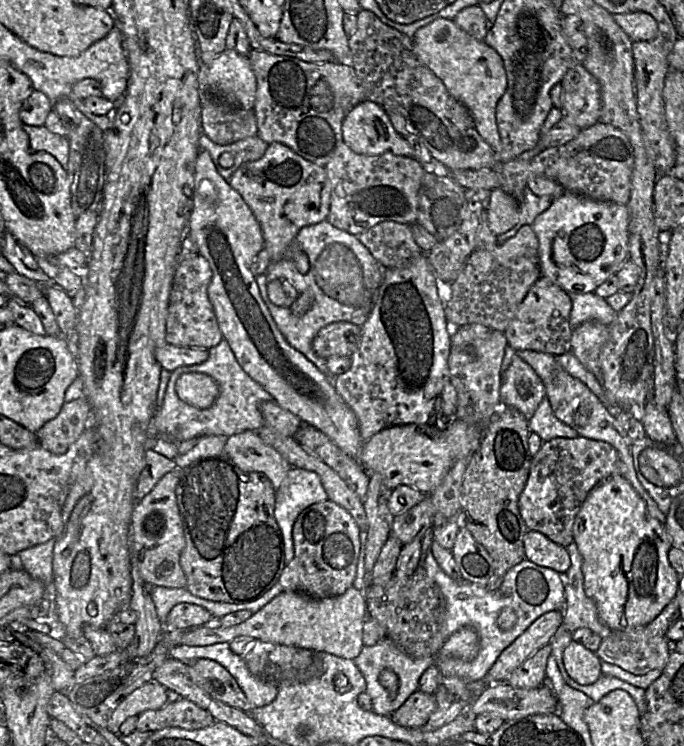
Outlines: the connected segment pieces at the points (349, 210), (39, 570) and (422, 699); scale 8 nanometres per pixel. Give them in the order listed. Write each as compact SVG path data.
M340 143L324 169L330 185L327 221L334 227L358 236L384 221L408 225L416 222L419 189L425 173L416 158L392 153L362 155Z
M55 539L45 543L35 545L19 552L22 567L34 579L43 583L47 589L46 598L53 602L53 556L54 556Z
M417 690L395 710L390 718L392 722L404 728L421 728L436 709L434 694Z

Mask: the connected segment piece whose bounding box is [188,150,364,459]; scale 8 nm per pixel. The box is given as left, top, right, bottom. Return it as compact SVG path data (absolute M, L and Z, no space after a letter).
M200 150L196 159L195 171L194 171L194 188L193 188L193 210L188 223L188 234L195 240L199 253L207 260L209 263L210 269L212 271L211 282L208 287L208 295L210 302L213 306L219 328L221 333L229 343L238 363L243 368L243 370L256 382L258 382L268 393L271 394L273 400L275 400L279 406L283 409L290 411L294 415L300 418L302 424L310 425L317 430L321 431L323 434L328 436L331 441L337 445L343 452L348 456L357 459L360 453L360 450L364 444L359 431L359 423L355 413L352 409L346 404L342 397L335 390L332 379L325 376L321 371L306 358L304 354L293 348L285 339L279 328L277 327L267 305L263 301L258 284L256 282L256 277L251 272L251 263L257 254L265 247L265 240L261 227L254 216L252 210L248 204L244 201L241 195L235 191L227 181L217 172L215 165L212 161L212 158L208 151Z

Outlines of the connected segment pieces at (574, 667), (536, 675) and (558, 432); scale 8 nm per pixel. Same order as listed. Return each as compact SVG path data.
M574 641L563 652L563 664L569 676L581 685L593 684L602 675L596 653Z
M549 643L519 665L508 677L506 683L515 688L523 689L532 689L541 686L546 678L546 665L550 653L551 645Z
M546 397L539 403L534 415L528 421L529 429L539 435L543 441L553 438L579 437L573 428L555 417Z

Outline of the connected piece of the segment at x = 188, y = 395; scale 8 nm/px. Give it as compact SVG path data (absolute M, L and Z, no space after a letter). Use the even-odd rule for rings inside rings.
M188 372L182 374L175 385L178 397L198 409L214 404L220 393L218 383L207 374Z

